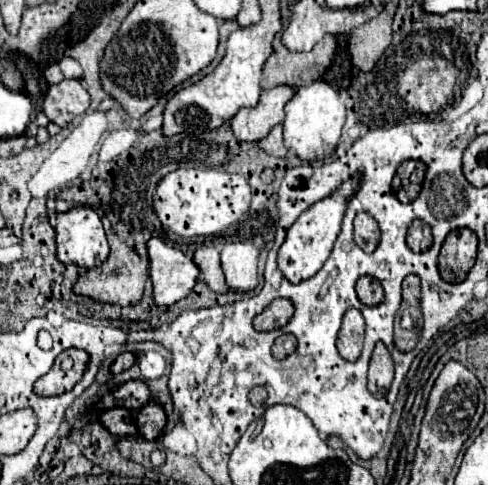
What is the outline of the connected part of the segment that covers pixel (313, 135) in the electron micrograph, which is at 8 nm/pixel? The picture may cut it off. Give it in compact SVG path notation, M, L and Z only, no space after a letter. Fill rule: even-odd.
M317 80L309 86L295 90L293 98L285 104L283 120L283 142L304 162L311 162L333 154L339 144L341 128L345 122L345 106L339 100L337 92L323 80Z

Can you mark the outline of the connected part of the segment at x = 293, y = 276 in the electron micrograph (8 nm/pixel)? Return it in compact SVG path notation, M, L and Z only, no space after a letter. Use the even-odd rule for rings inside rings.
M359 176L349 178L329 198L325 198L325 200L313 204L309 210L305 210L297 218L297 222L287 230L287 238L285 238L283 246L277 252L277 266L283 274L283 278L297 284L297 282L303 282L303 280L311 278L313 274L317 274L317 270L321 270L321 266L329 258L329 254L333 250L333 244L335 244L335 238L339 234L347 200L357 192L357 186L359 186Z

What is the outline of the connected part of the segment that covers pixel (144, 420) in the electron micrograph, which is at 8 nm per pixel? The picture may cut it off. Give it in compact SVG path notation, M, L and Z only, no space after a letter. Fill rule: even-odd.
M147 402L137 414L135 414L135 422L137 422L137 430L143 438L147 440L157 440L165 428L165 412L161 408L161 404L157 402Z

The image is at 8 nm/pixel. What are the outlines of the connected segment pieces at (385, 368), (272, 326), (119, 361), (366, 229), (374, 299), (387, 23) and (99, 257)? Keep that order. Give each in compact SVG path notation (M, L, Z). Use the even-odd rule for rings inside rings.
M383 342L375 344L369 364L369 392L377 398L385 396L393 382L393 358Z
M277 298L261 314L257 314L257 318L253 318L253 326L261 332L277 330L283 328L291 316L293 316L293 304L287 298Z
M125 352L125 354L119 354L117 358L115 358L115 362L111 364L111 374L119 374L121 370L129 370L131 366L133 366L133 362L135 362L135 356L131 354L131 352Z
M359 212L353 220L353 226L355 226L355 244L365 252L373 252L379 244L379 234L381 234L377 222L369 214Z
M363 276L357 280L357 296L365 306L377 306L383 302L383 288L373 276Z
M383 10L373 20L351 30L347 40L349 40L349 54L351 54L353 66L357 66L363 72L369 72L375 66L375 62L391 44L391 38L393 38L391 22L393 22L393 16L387 10Z
M77 206L67 212L57 212L57 258L65 264L77 264L81 268L101 266L109 256L109 244L97 212L89 206Z

